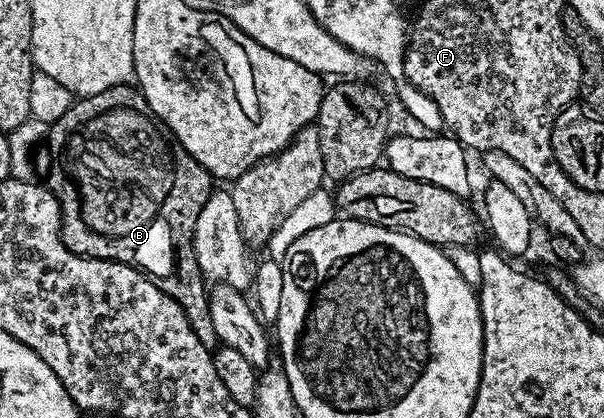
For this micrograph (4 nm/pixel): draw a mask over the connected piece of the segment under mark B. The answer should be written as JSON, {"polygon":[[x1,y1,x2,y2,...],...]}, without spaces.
{"polygon":[[114,84,110,90,102,90,102,94,77,99,70,106,70,110,66,110,66,114,62,114,62,118,58,118,51,124,47,139,52,140,52,148,56,153,52,156,52,173,49,174,48,180,46,179,46,184,55,194,57,202,60,203,60,238,64,245,79,256,90,256,93,260,117,260,120,264,130,264,133,268,139,268,141,272,155,281,158,290,162,290,168,296,179,298,181,310,186,314,194,334,198,334,198,342,202,342,202,346,206,346,209,350,215,349,218,341,214,330,214,321,210,319,210,302,205,295,206,288,200,284,187,284,184,281,187,276,197,275,198,272,192,239,198,214,201,213,207,199,214,191,212,175,175,138,170,139,168,127,152,113,143,95,135,87,127,84]]}

